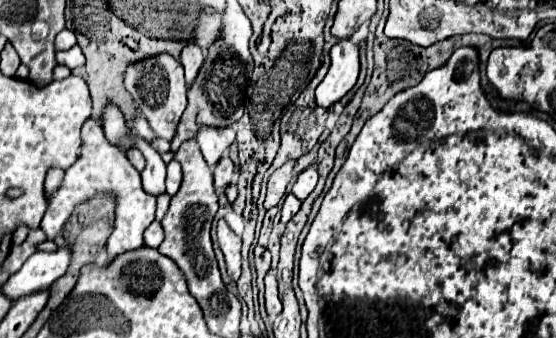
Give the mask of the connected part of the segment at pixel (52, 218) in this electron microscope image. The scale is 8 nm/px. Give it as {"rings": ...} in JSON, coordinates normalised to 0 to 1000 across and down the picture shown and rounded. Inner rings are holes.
{"rings":[[[155,355],[147,373],[147,456],[144,467],[119,503],[119,521],[108,544],[108,556],[86,580],[86,615],[83,633],[72,657],[72,675],[83,686],[83,698],[94,710],[101,686],[108,686],[126,645],[129,621],[137,604],[147,604],[151,592],[165,586],[173,568],[205,568],[209,574],[209,675],[201,698],[194,704],[194,775],[205,769],[205,757],[234,740],[248,740],[259,728],[255,692],[259,680],[277,657],[277,627],[281,627],[281,586],[263,574],[255,562],[255,533],[252,509],[230,479],[227,456],[201,432],[180,379],[173,355]]]}

